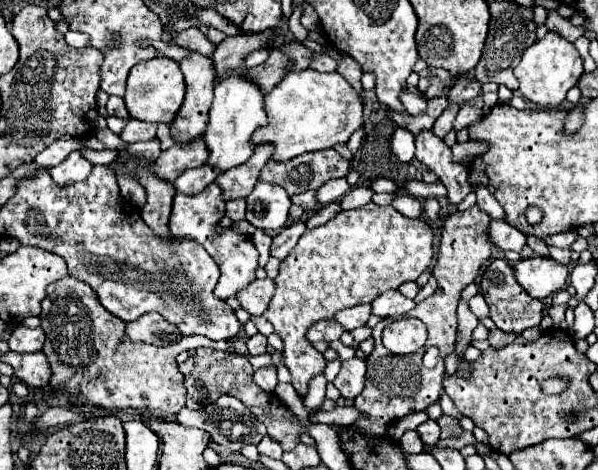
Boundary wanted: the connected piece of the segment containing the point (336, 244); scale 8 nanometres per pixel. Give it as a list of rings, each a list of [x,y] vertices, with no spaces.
[[[368,203],[360,209],[352,211],[340,211],[338,217],[328,221],[322,227],[306,231],[296,247],[290,251],[290,255],[280,263],[280,273],[274,279],[276,281],[276,293],[264,311],[264,317],[274,325],[274,333],[280,335],[284,341],[284,363],[290,369],[292,385],[300,397],[306,397],[308,383],[324,373],[326,359],[320,351],[314,349],[314,345],[306,339],[308,329],[322,321],[332,319],[338,311],[360,305],[360,303],[372,303],[380,293],[388,289],[398,289],[406,281],[416,281],[422,271],[428,269],[432,263],[432,229],[424,219],[410,219],[398,213],[394,207],[378,207],[374,203]]]

